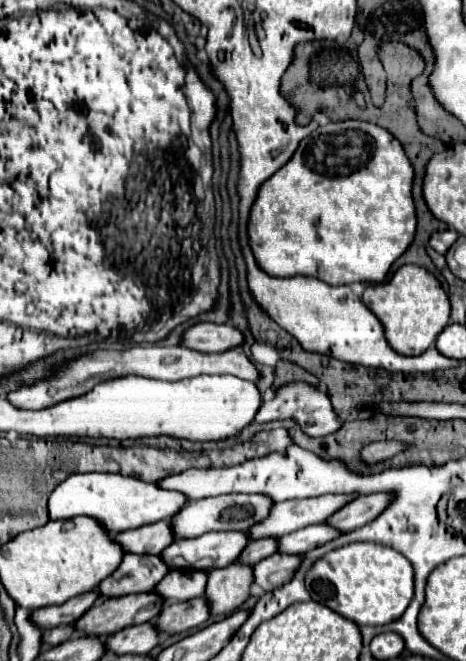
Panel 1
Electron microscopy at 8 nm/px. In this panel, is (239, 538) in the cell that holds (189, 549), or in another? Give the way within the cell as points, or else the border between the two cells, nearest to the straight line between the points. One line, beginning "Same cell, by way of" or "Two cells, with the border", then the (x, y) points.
Same cell, by way of (191, 547)

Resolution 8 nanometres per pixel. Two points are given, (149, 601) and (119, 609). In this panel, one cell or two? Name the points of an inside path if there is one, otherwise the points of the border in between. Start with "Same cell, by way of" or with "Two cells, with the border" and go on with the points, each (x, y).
Same cell, by way of (134, 604)

